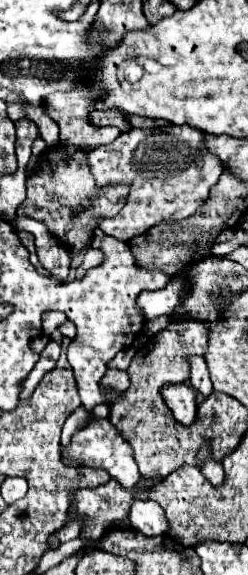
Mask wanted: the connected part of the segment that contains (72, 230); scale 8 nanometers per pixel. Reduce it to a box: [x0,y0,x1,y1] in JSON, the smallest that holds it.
[20,144,130,254]

